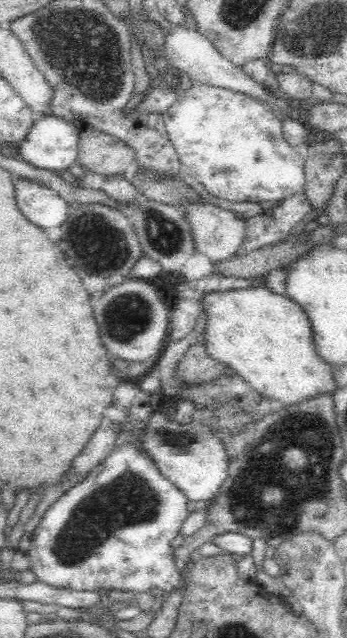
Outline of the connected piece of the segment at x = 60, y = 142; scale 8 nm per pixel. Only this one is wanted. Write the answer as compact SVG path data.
M56 116L39 119L18 148L20 160L52 172L68 170L77 162L80 131Z

